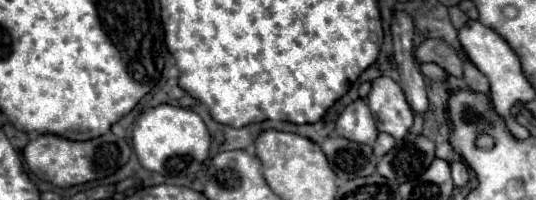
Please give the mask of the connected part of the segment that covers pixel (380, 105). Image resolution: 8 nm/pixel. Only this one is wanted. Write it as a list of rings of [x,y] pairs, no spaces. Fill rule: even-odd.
[[[378,77],[372,83],[368,107],[376,119],[378,131],[390,133],[394,139],[402,139],[412,127],[414,113],[408,107],[402,87],[390,77]]]

